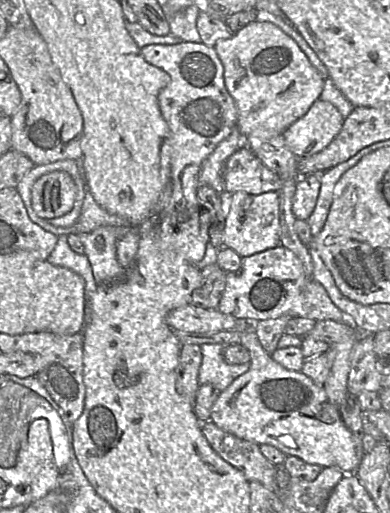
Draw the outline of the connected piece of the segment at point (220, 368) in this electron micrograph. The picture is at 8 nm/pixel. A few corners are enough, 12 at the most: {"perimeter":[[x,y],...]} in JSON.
{"perimeter":[[201,345],[200,385],[219,392],[250,369],[229,364],[229,345]]}

